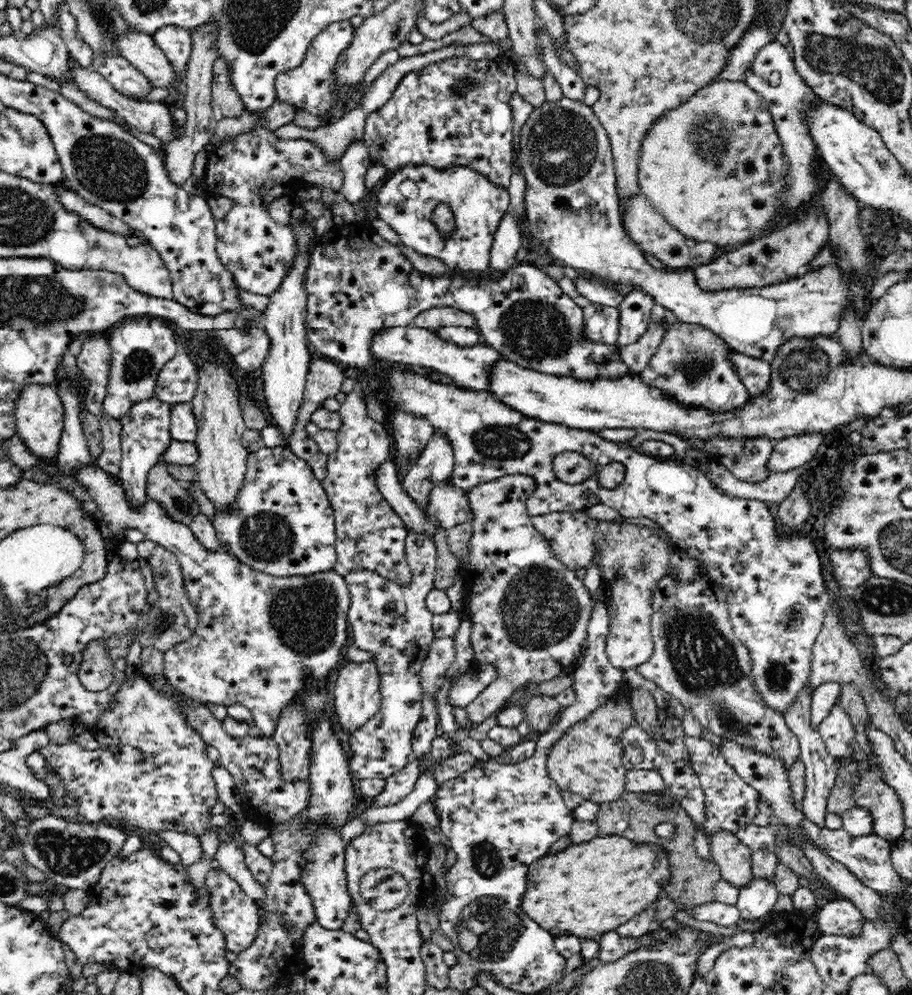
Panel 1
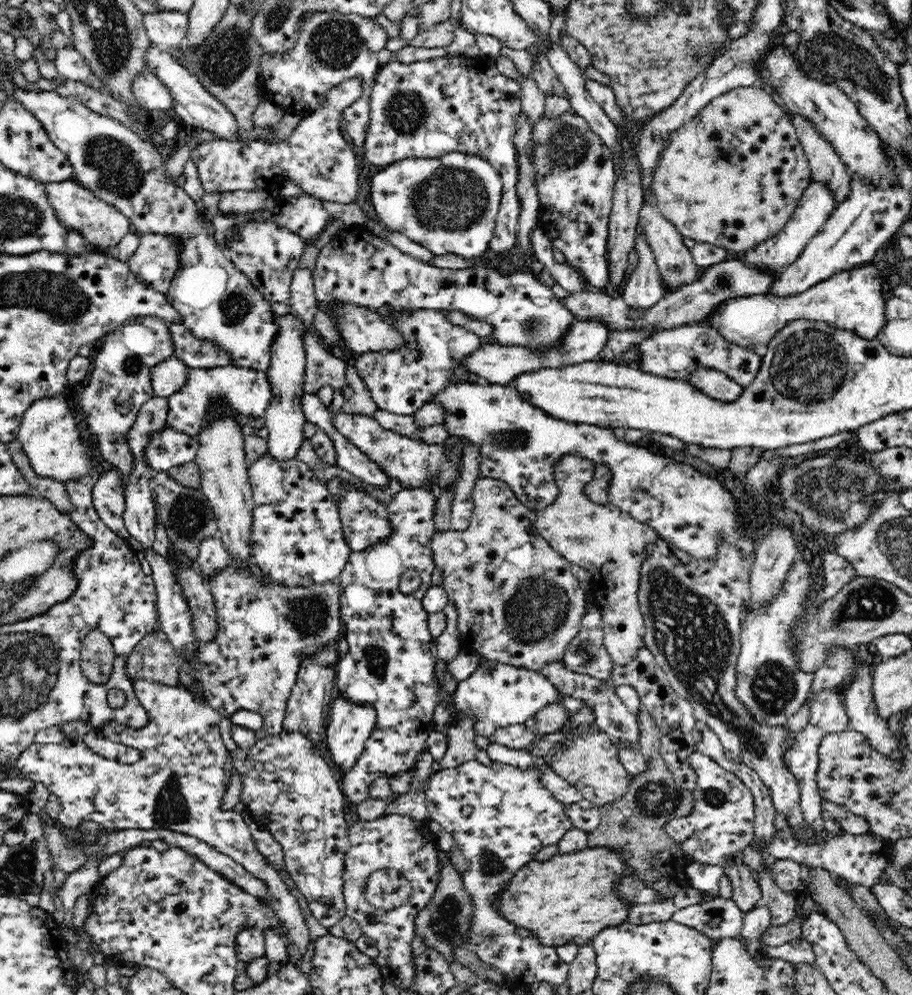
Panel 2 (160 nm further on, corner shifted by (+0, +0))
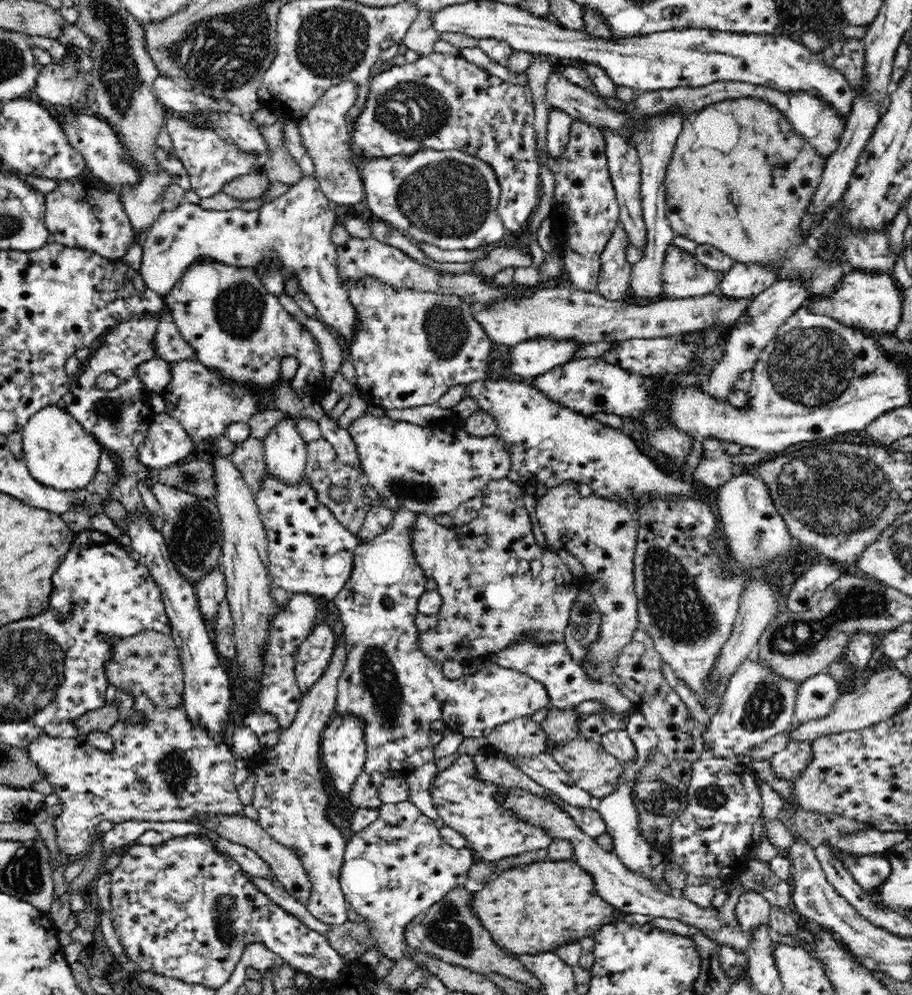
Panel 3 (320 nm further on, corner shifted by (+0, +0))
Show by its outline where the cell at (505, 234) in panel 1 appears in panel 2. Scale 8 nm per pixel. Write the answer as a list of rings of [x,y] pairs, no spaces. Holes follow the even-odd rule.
[[[444,56],[402,64],[390,60],[381,66],[375,76],[370,97],[370,121],[366,128],[364,157],[377,167],[384,168],[408,158],[442,158],[452,152],[466,156],[476,156],[486,160],[501,176],[503,201],[495,222],[489,252],[494,255],[511,250],[517,243],[520,201],[517,192],[519,155],[514,145],[517,119],[523,112],[520,100],[520,83],[500,73],[495,61],[486,57],[469,58],[466,56]]]

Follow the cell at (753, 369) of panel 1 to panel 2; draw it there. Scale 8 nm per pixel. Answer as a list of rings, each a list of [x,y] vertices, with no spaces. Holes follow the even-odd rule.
[[[682,324],[678,328],[654,333],[649,339],[635,344],[641,356],[638,369],[656,376],[678,379],[688,376],[698,368],[719,370],[734,382],[747,387],[755,379],[760,368],[761,356],[747,348],[726,341],[714,327],[698,324]]]

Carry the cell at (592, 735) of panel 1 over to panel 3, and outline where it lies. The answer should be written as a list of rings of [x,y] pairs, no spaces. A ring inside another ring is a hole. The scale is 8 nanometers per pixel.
[[[582,738],[566,741],[556,745],[552,755],[554,760],[570,775],[572,783],[594,798],[603,799],[619,787],[623,765],[615,756],[606,753],[601,742],[596,743]]]

